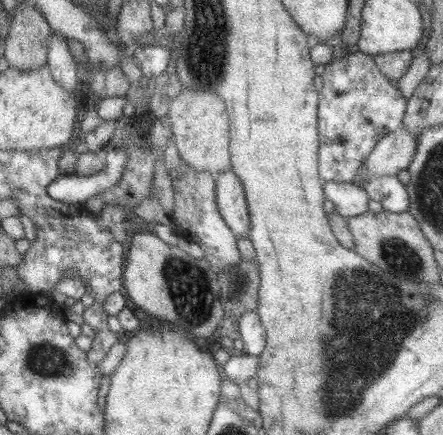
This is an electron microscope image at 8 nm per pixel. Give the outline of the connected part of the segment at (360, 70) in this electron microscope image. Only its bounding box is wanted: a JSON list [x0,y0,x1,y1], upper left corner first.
[318,52,407,183]

